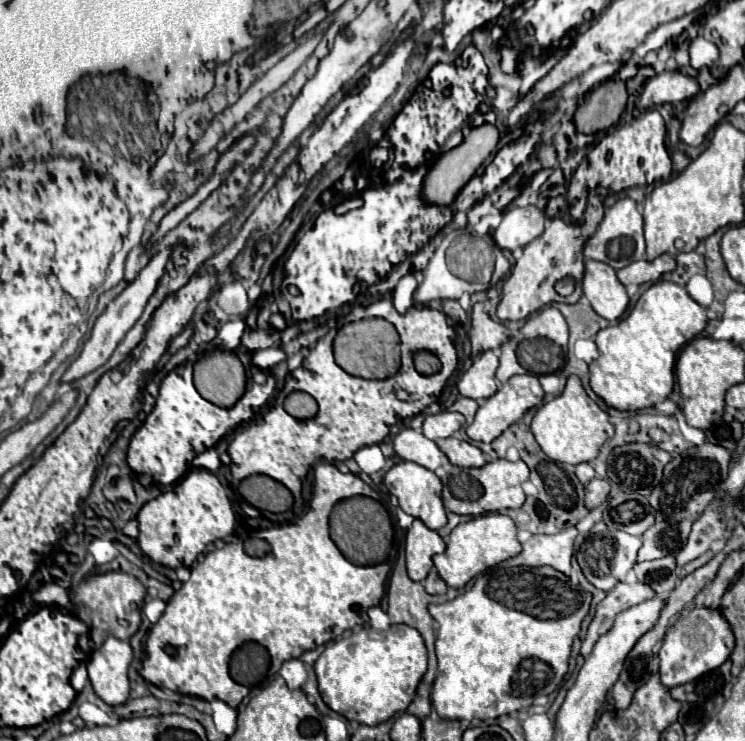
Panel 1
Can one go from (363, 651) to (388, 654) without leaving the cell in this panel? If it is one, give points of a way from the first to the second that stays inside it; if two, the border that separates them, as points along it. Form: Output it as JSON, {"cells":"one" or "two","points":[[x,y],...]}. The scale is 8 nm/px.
{"cells":"one","points":[[372,655]]}

